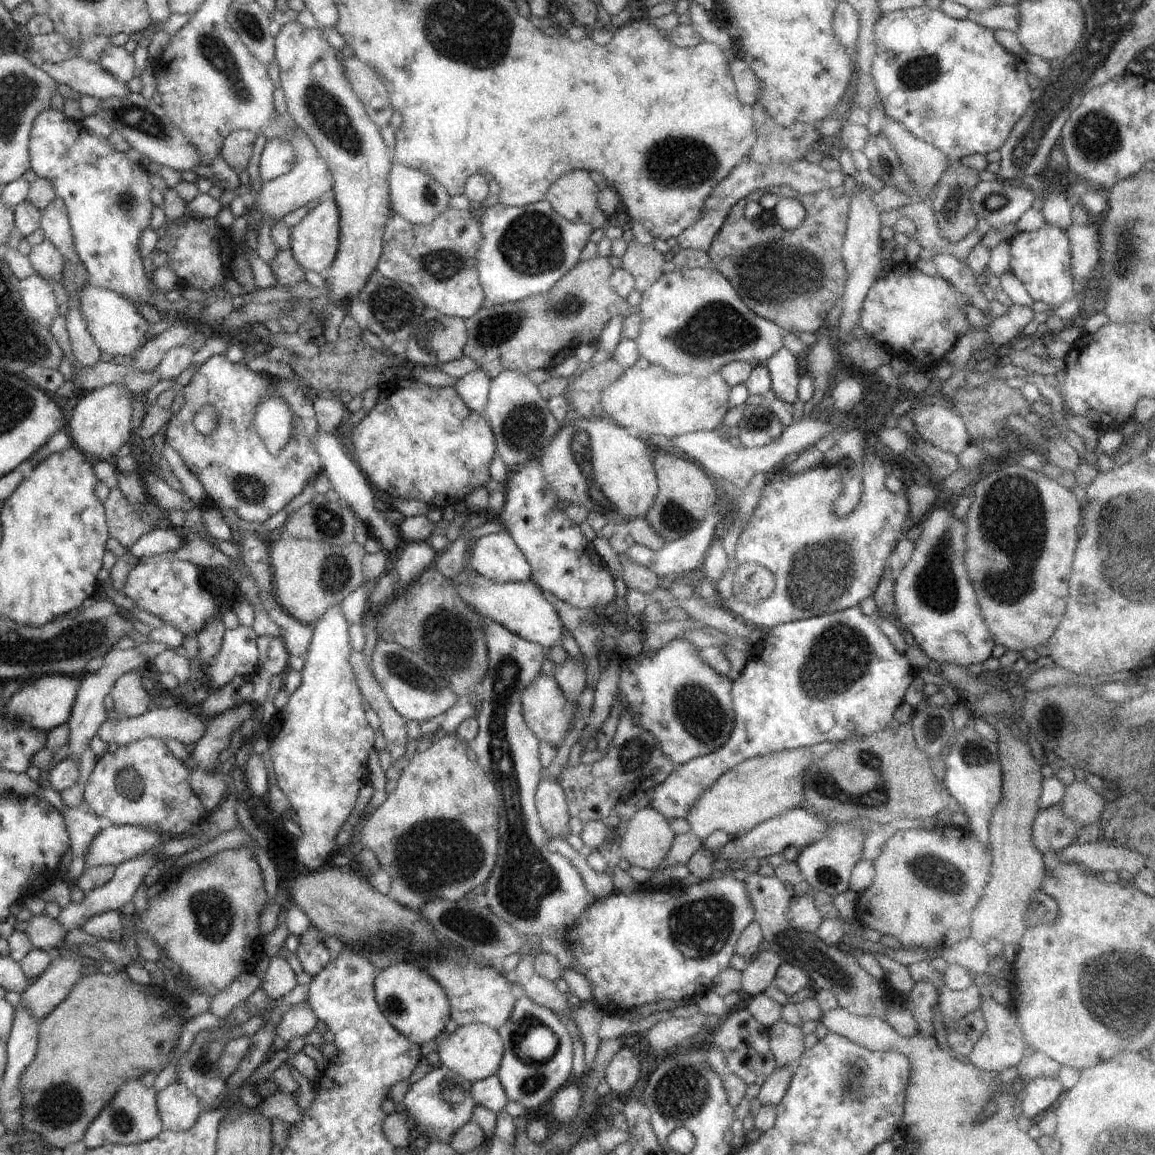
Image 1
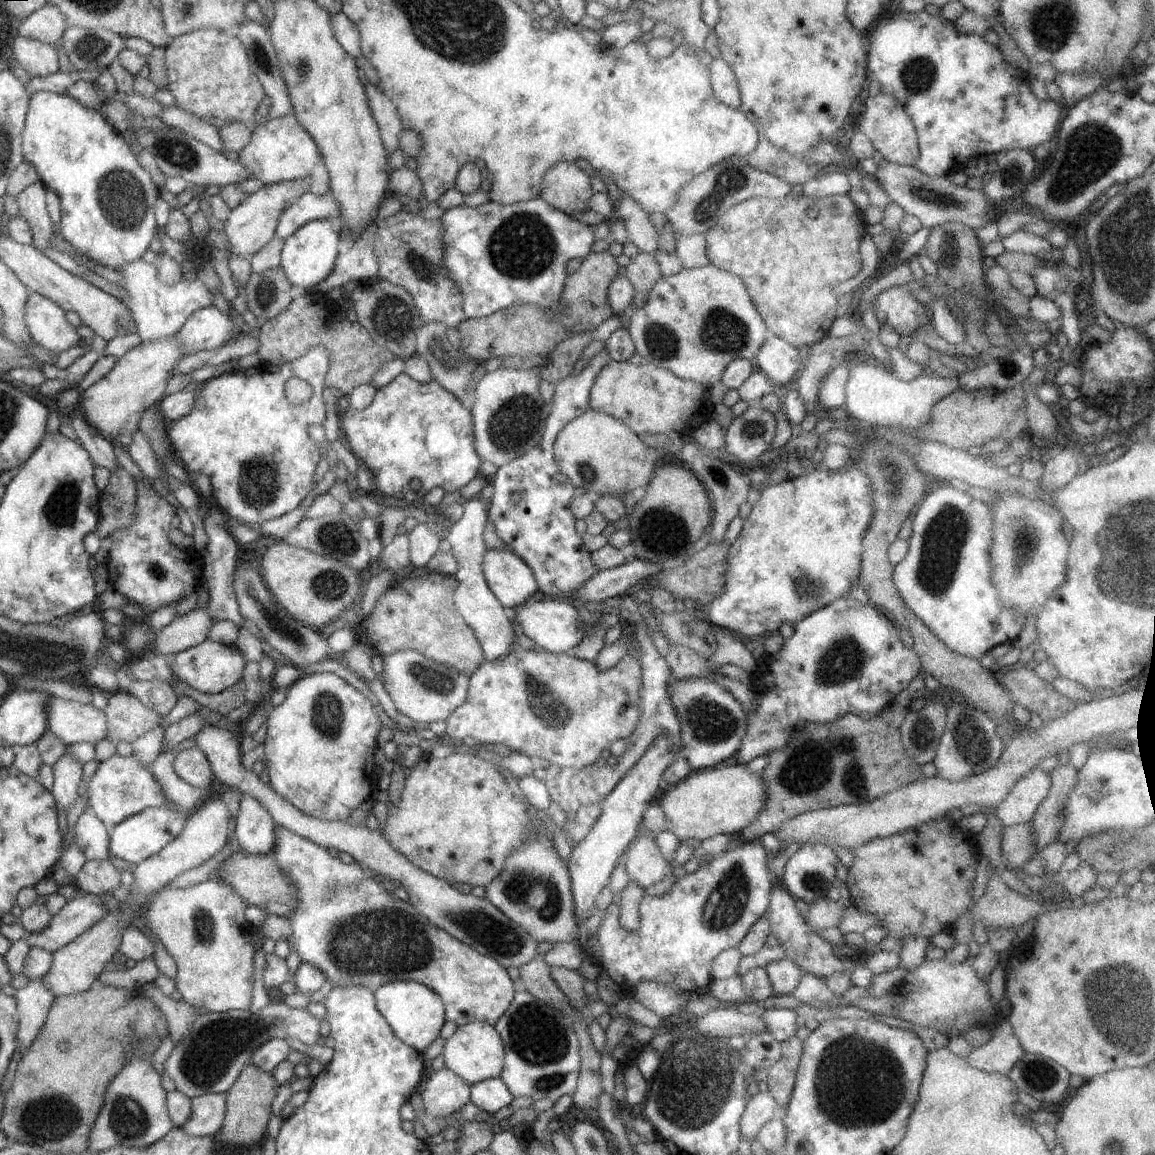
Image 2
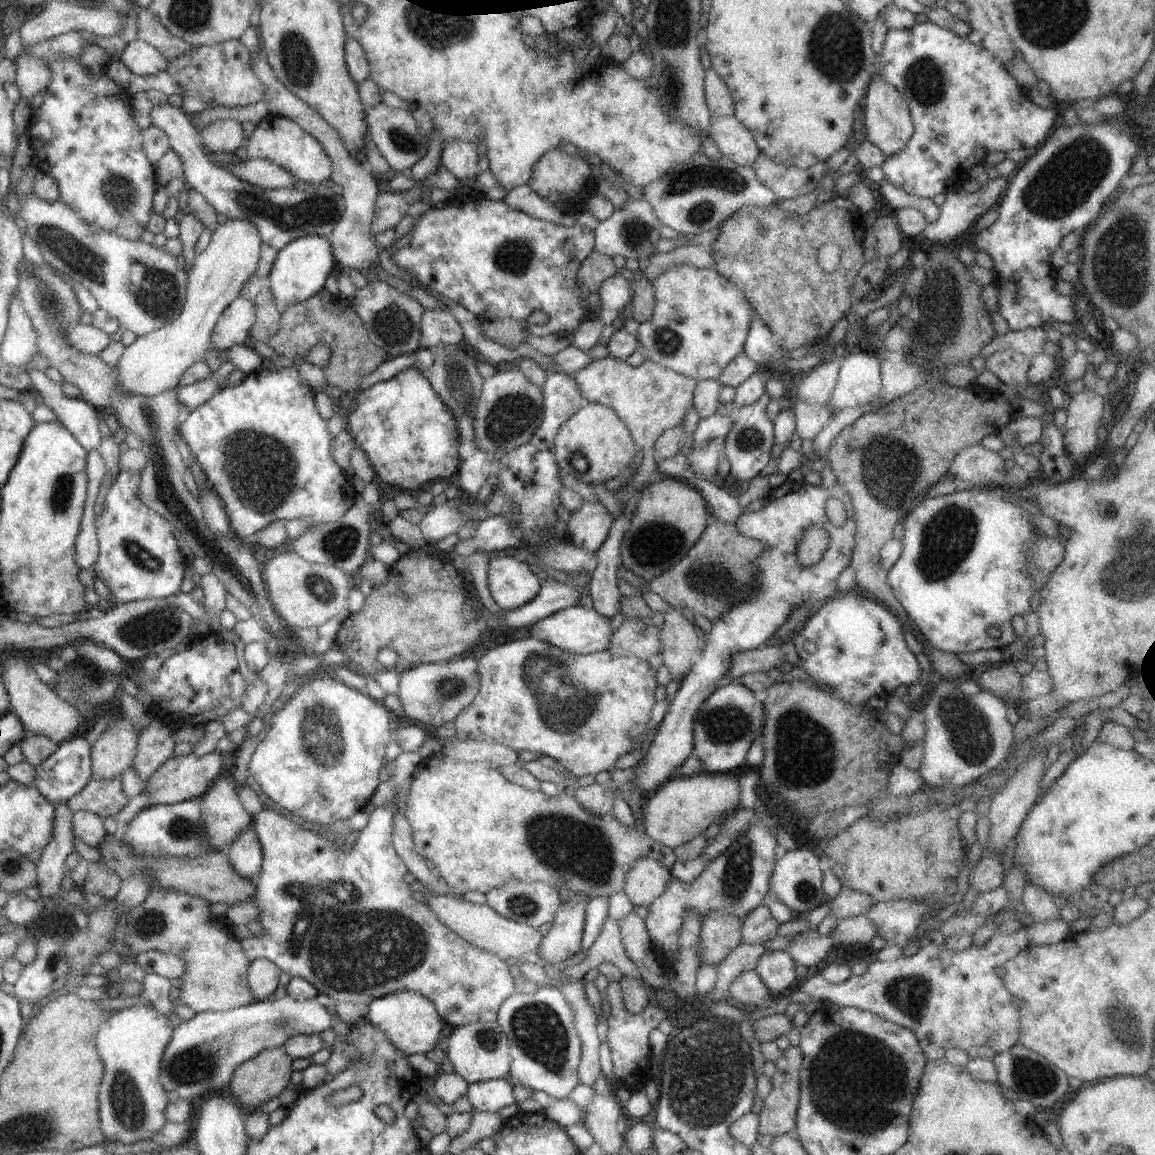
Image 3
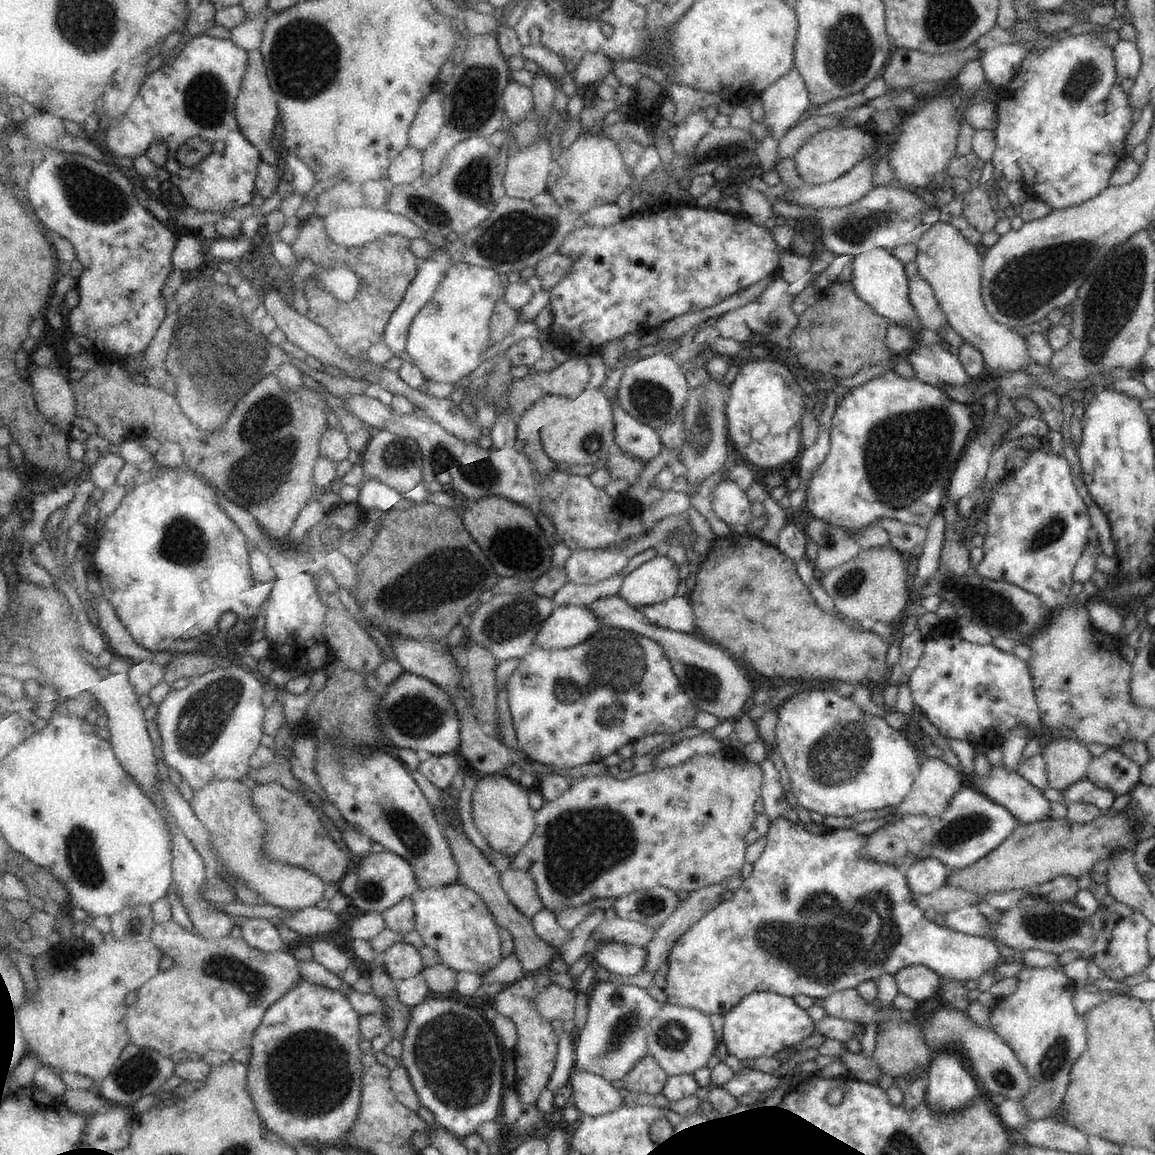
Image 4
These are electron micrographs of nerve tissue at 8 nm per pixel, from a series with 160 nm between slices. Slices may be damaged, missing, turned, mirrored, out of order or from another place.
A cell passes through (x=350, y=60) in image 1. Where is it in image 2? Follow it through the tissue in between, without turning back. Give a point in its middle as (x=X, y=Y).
(x=389, y=126)

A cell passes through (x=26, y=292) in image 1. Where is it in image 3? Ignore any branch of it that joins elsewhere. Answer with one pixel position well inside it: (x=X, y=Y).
(x=90, y=340)

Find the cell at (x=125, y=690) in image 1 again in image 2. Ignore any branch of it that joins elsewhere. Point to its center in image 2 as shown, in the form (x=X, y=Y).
(x=128, y=718)

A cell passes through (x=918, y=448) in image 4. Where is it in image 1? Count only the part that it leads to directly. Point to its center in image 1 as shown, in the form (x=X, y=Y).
(x=238, y=472)

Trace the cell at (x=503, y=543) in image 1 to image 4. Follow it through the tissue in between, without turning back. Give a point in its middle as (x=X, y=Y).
(x=655, y=582)

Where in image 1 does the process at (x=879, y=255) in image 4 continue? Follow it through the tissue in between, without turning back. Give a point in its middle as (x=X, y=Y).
(x=313, y=242)

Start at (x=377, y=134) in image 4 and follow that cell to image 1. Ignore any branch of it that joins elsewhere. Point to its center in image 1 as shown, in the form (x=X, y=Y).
(x=777, y=9)

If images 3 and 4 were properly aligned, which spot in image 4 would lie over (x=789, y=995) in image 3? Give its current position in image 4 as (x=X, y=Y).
(x=376, y=989)

